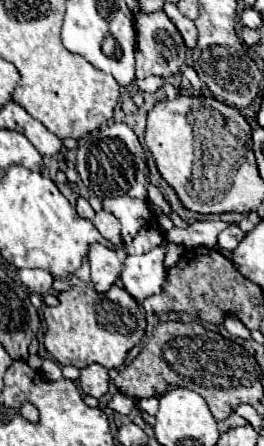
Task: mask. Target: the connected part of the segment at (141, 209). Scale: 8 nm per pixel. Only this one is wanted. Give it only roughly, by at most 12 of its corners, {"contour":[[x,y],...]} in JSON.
{"contour":[[117,196],[103,210],[121,222],[123,240],[151,228],[155,214],[147,200]]}

